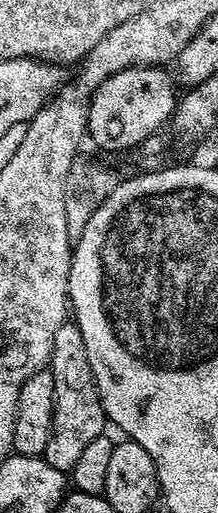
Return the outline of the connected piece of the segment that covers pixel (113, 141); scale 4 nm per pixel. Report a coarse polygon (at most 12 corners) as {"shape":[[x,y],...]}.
{"shape":[[129,67],[90,99],[89,138],[137,148],[171,118],[175,80]]}

